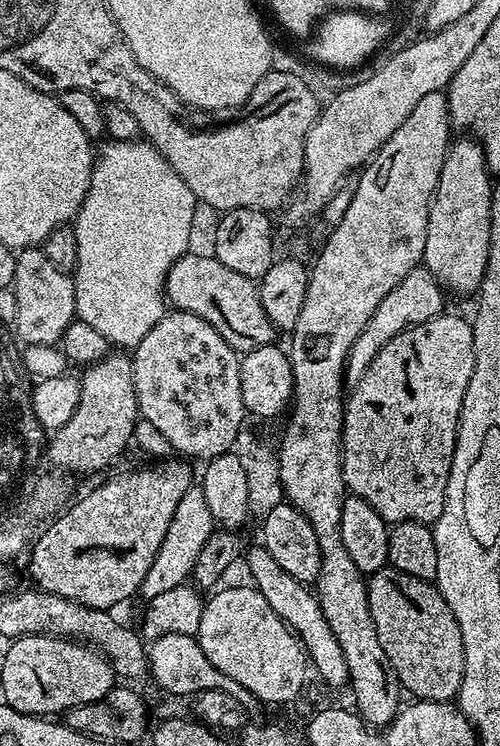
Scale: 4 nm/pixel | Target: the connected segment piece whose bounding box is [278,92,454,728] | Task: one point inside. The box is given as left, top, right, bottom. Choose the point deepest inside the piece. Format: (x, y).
(382, 237)

